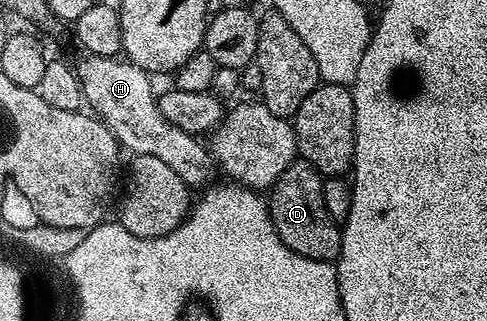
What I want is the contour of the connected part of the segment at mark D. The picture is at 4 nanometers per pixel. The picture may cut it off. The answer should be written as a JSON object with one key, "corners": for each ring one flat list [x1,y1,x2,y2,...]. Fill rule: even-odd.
{"corners":[[294,160,268,191,267,201,275,232,287,248,311,260,336,263,341,256,341,226,327,212,327,204,323,204,323,178,311,163]]}

